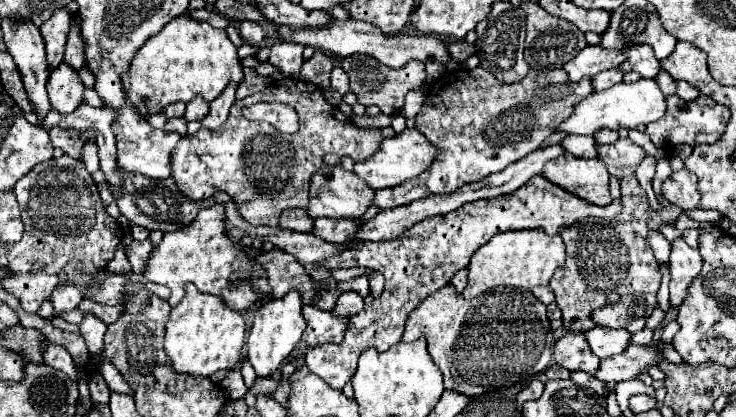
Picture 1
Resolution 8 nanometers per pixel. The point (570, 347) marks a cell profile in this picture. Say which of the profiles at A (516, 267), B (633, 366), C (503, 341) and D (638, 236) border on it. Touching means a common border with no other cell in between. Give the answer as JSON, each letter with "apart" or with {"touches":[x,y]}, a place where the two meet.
{"A":"apart","B":{"touches":[599,367]},"C":{"touches":[552,350]},"D":{"touches":[575,332]}}

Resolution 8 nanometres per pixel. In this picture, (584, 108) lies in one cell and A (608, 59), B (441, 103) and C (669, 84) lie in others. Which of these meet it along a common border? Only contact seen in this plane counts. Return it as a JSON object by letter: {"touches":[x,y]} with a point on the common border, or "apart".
{"A":"apart","B":{"touches":[573,109]},"C":{"touches":[659,88]}}

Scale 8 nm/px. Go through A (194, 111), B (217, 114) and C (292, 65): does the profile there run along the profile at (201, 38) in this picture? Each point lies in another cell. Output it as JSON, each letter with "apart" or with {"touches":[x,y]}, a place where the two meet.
{"A":{"touches":[200,98]},"B":{"touches":[223,91]},"C":"apart"}

